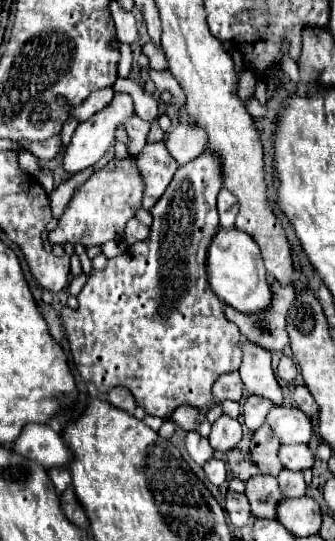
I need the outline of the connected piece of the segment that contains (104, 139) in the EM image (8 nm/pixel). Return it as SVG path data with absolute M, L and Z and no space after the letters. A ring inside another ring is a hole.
M115 96L103 110L99 110L95 116L91 116L89 120L85 120L85 122L81 122L77 126L77 130L75 130L75 134L73 134L67 150L63 154L63 168L69 174L77 174L77 172L81 172L81 170L97 164L109 152L109 148L115 146L115 142L117 142L115 132L117 132L119 126L123 126L125 132L129 134L129 138L131 138L129 150L135 156L145 146L145 138L147 138L147 132L149 132L149 122L145 122L145 120L141 120L137 116L135 104L133 104L131 96Z

